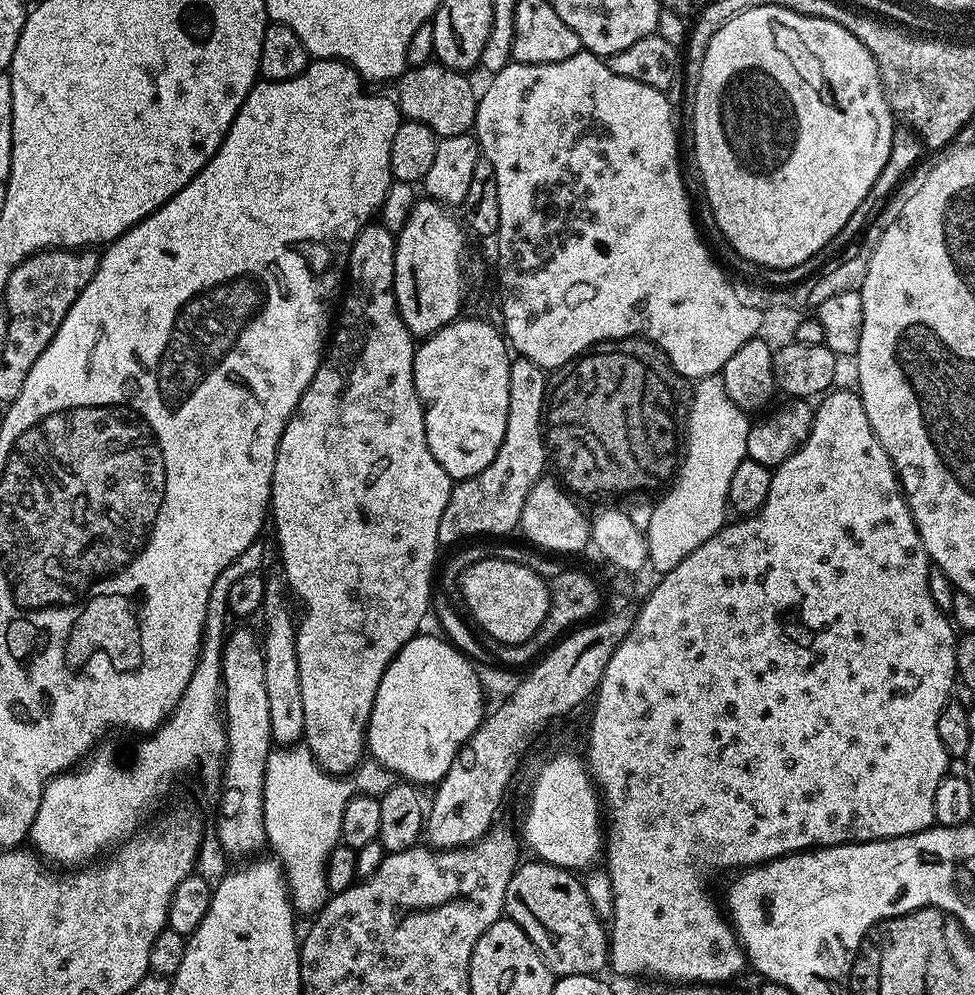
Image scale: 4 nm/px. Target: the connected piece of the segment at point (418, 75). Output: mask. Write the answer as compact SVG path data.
M439 62L409 67L394 84L394 99L400 108L401 117L404 120L422 122L422 126L430 126L430 130L434 130L438 138L472 132L476 127L478 92L477 89L472 89L468 78L465 73L447 68Z

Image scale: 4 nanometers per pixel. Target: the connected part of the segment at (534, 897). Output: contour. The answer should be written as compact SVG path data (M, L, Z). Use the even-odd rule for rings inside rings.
M532 858L529 864L521 863L506 886L503 915L524 931L526 938L530 938L536 951L543 956L546 966L557 977L594 976L603 973L608 964L610 936L605 921L594 914L594 906L590 906L590 898L586 898L584 881L575 871L547 864L539 858Z

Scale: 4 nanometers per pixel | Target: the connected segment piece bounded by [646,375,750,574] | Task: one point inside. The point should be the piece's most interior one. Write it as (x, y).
(716, 437)

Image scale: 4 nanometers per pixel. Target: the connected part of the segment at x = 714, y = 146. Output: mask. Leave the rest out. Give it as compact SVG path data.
M770 2L730 18L730 22L726 22L726 26L722 26L722 30L710 38L710 46L706 46L706 54L702 58L698 94L691 97L690 104L692 151L708 205L714 214L714 222L724 235L724 244L732 247L739 259L761 264L764 268L800 268L811 256L818 255L832 239L835 241L846 222L850 222L850 214L854 214L854 210L862 206L862 198L870 194L870 186L874 186L874 178L882 174L886 158L890 158L894 117L892 107L884 97L884 88L880 85L880 71L873 49L858 42L858 38L854 38L846 26L838 26L838 22L798 14Z

